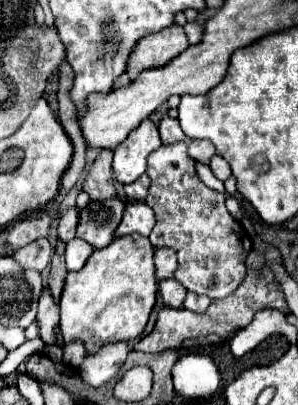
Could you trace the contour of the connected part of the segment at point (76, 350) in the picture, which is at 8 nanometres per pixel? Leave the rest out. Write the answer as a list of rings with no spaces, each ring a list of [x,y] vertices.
[[[73,342],[73,344],[69,344],[69,346],[63,348],[63,362],[71,364],[73,368],[77,368],[77,366],[83,362],[83,358],[85,358],[85,348],[83,348],[83,344]]]

